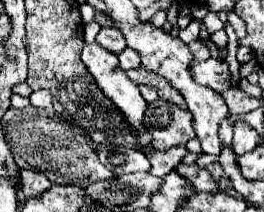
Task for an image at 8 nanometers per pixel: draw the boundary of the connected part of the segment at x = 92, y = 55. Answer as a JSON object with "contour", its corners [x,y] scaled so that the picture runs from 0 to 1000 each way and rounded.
{"contour":[[[326,203],[318,231],[311,231],[311,288],[318,288],[318,307],[333,316],[333,335],[356,354],[356,373],[364,373],[371,410],[394,429],[394,448],[439,486],[439,505],[470,533],[477,571],[523,618],[523,665],[553,693],[545,722],[568,722],[568,703],[576,703],[576,684],[568,684],[568,637],[538,608],[538,542],[545,542],[545,514],[553,514],[553,476],[545,476],[545,458],[530,448],[530,420],[485,373],[485,354],[470,344],[470,325],[455,325],[447,269],[439,269],[432,250],[417,250],[417,241],[402,241],[394,222],[379,222],[371,203],[341,203],[341,212]]]}

